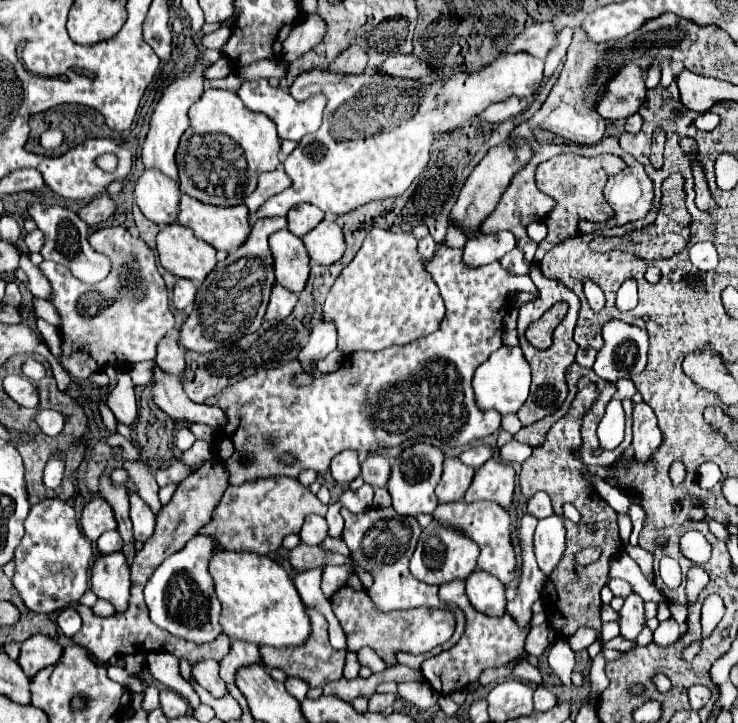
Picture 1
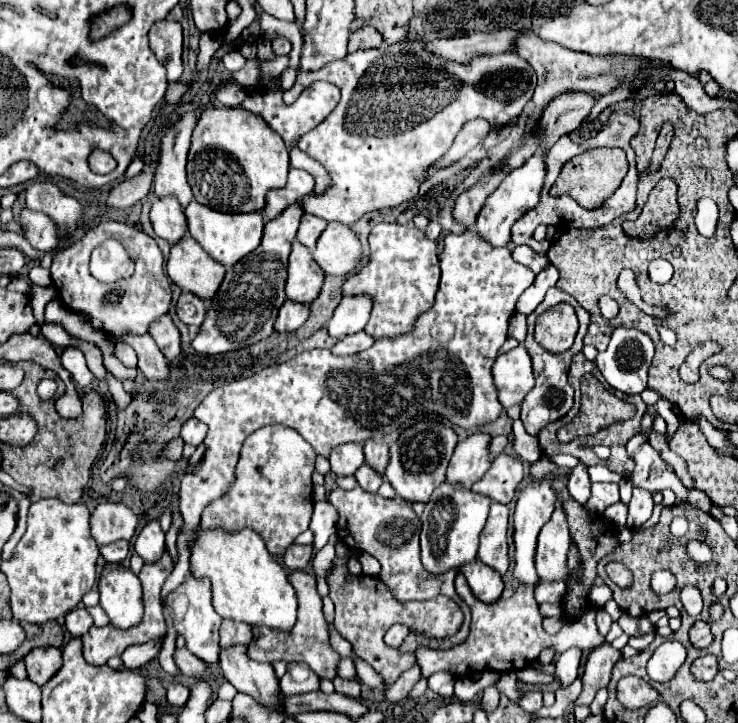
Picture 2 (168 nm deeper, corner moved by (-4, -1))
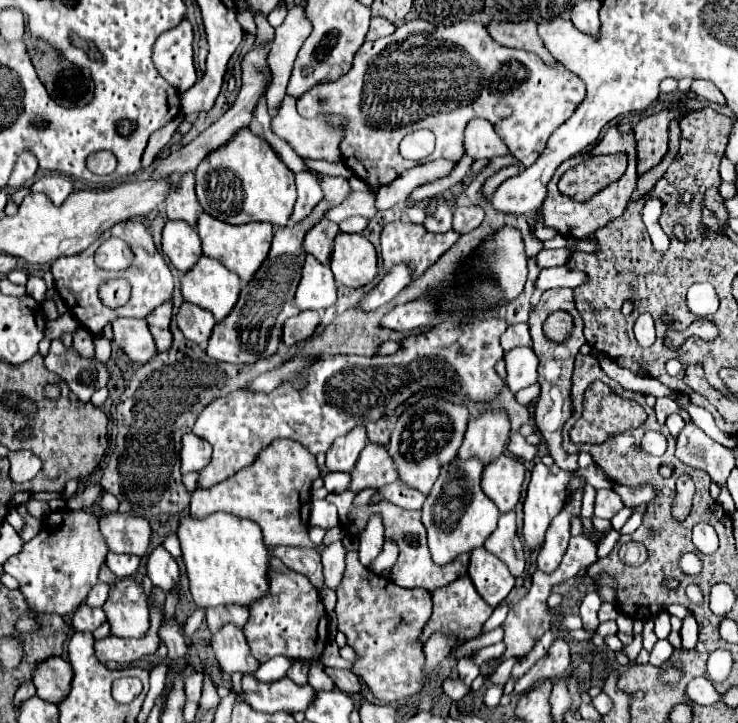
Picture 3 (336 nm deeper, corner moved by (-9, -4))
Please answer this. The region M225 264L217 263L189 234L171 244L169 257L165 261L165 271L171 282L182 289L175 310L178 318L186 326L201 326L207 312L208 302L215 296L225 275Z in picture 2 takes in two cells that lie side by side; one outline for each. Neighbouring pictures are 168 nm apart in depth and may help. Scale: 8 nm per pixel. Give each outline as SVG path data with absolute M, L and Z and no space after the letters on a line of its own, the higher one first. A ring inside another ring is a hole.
M189 234L171 244L165 271L182 291L210 302L225 275L225 264L217 263Z
M190 292L182 293L178 298L175 310L178 318L186 326L201 326L207 312L208 302L200 296L191 295Z

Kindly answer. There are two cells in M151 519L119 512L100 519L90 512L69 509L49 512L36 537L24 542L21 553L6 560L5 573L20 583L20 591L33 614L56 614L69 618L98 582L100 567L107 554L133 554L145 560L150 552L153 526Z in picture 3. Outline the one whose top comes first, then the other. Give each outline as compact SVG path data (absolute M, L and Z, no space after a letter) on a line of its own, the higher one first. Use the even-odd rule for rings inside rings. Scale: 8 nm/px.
M69 509L49 512L41 522L40 529L36 537L24 542L21 553L6 560L3 568L5 573L12 575L20 583L22 596L25 596L26 604L33 614L56 614L69 618L86 602L89 591L97 584L100 567L106 564L110 549L101 534L99 519L90 512Z
M119 512L102 516L99 519L100 530L106 539L110 552L133 554L145 560L150 552L153 526L151 519L137 514Z

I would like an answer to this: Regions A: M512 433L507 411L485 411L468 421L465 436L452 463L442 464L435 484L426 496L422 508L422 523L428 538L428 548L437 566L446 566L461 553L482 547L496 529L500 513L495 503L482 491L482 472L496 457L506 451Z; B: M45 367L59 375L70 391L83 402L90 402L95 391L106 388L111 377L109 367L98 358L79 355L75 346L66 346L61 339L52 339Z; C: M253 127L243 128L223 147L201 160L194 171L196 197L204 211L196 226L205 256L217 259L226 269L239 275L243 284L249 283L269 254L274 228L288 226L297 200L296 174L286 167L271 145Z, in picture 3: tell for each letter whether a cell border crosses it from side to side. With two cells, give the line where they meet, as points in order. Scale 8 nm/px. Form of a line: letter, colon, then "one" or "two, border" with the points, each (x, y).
A: two, border (458, 457), (477, 456), (487, 464)
B: one
C: two, border (203, 212), (234, 225), (264, 221), (274, 227)

